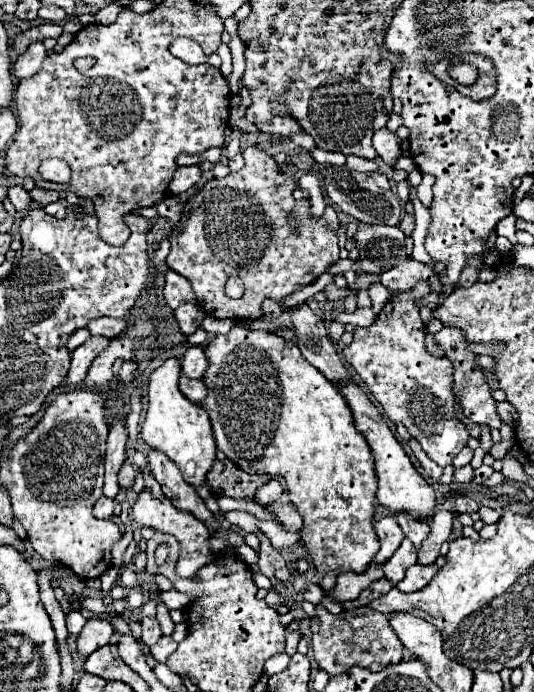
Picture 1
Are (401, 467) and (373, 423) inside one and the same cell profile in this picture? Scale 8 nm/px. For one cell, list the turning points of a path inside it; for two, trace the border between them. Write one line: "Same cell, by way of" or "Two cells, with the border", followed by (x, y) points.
Same cell, by way of (397, 459)

